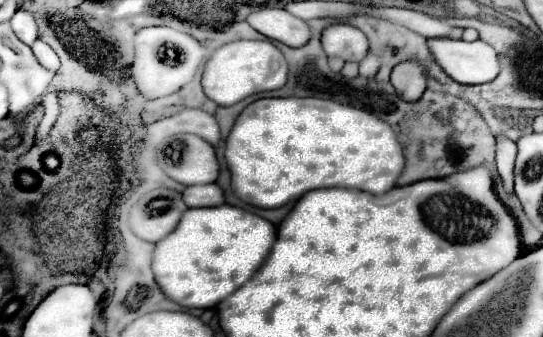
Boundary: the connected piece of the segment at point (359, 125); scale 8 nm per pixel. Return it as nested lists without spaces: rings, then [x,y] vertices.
[[[317,97],[257,99],[245,107],[227,137],[225,159],[231,169],[231,185],[237,197],[263,209],[283,207],[297,201],[307,191],[323,187],[351,187],[381,195],[397,185],[397,179],[405,169],[403,145],[387,121],[371,111]]]

